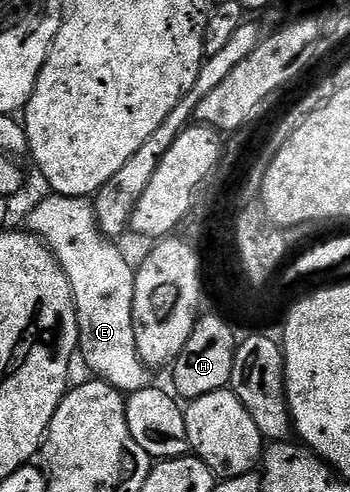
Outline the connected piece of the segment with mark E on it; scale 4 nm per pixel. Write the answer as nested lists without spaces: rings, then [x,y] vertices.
[[[52,195],[40,203],[25,222],[26,228],[34,233],[54,253],[59,266],[69,279],[71,297],[75,300],[77,323],[79,324],[79,348],[81,361],[92,369],[98,380],[109,383],[116,391],[130,395],[148,388],[152,384],[149,366],[139,358],[137,339],[133,331],[133,291],[135,290],[136,266],[127,262],[127,257],[99,229],[95,217],[95,206],[85,197],[61,197]]]

